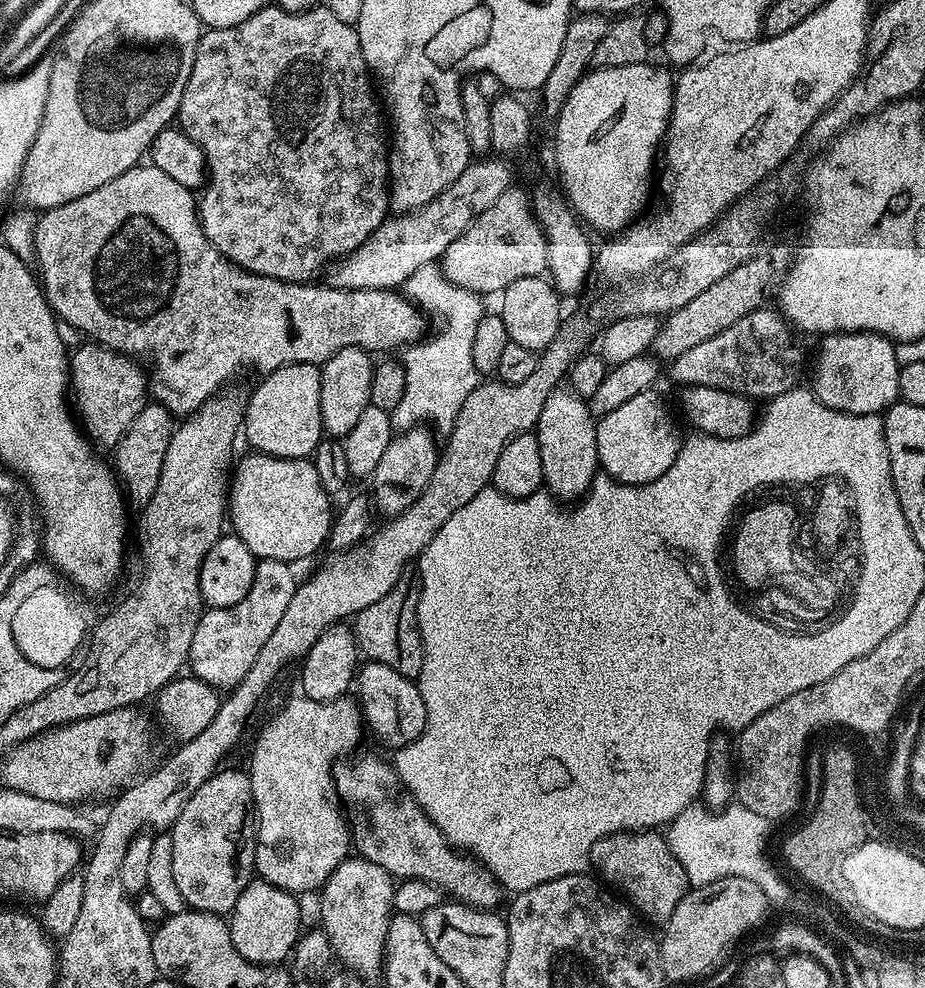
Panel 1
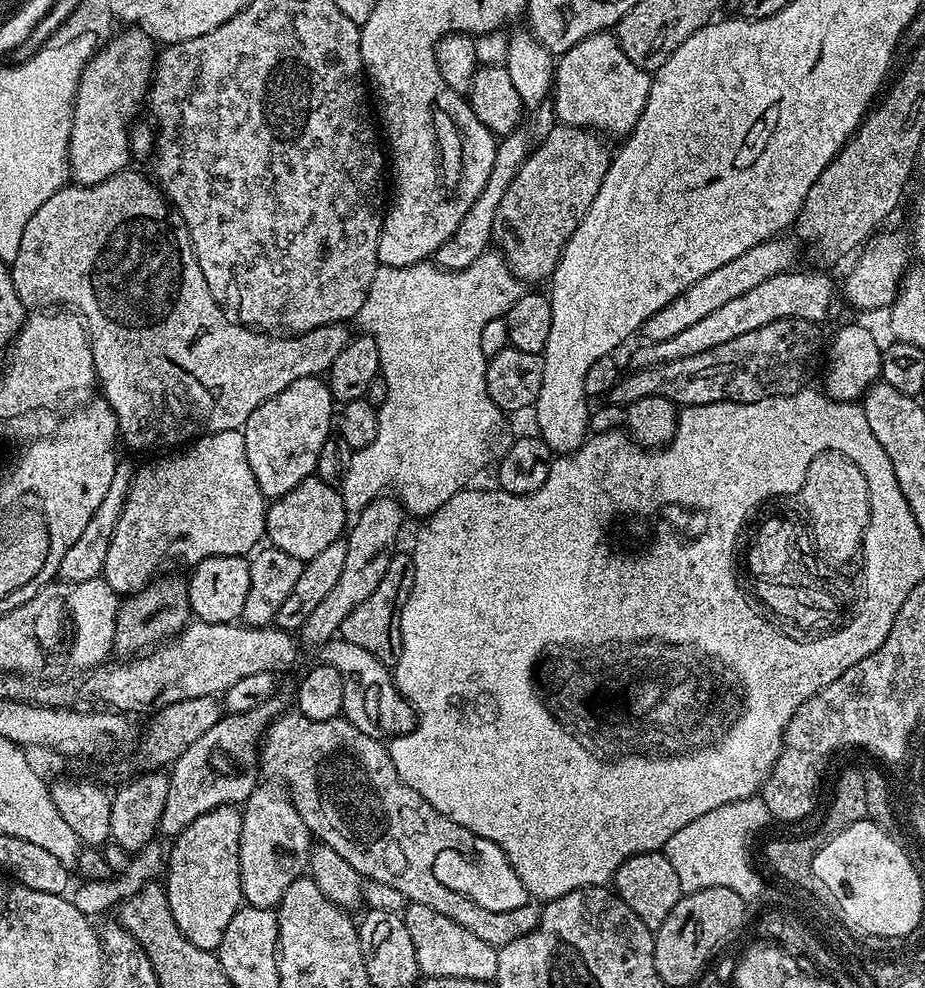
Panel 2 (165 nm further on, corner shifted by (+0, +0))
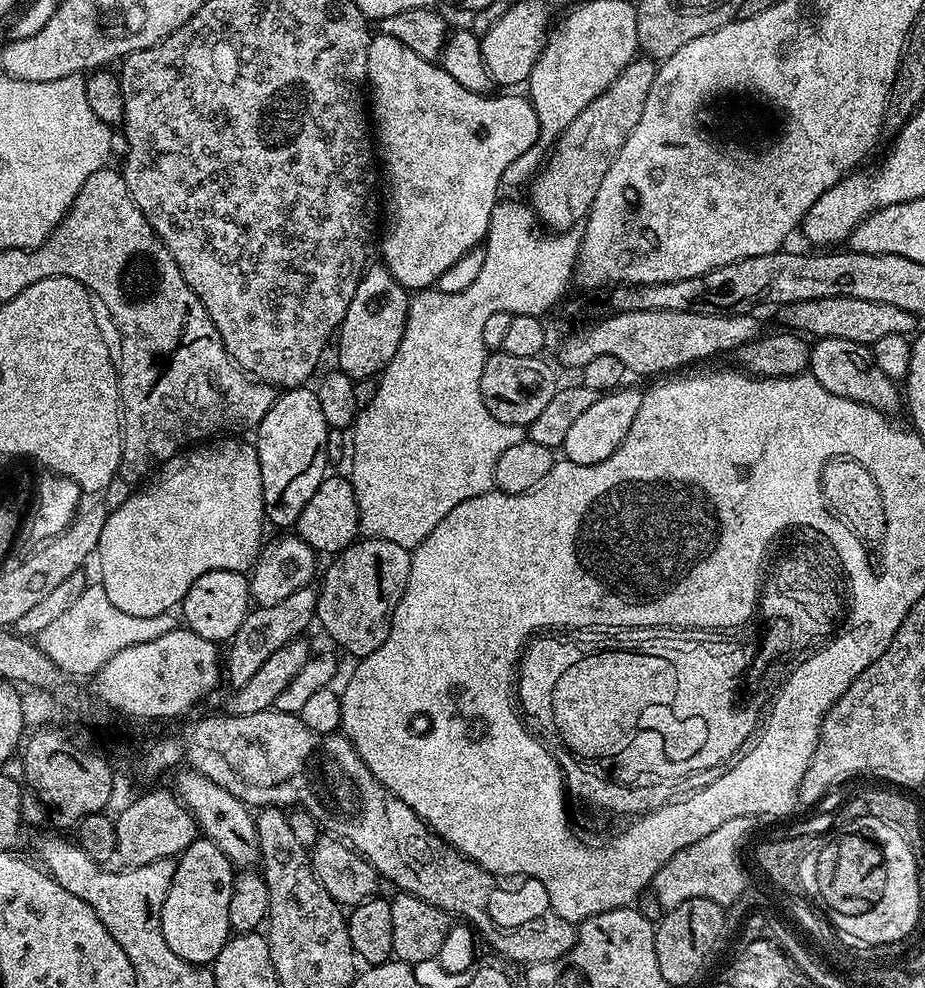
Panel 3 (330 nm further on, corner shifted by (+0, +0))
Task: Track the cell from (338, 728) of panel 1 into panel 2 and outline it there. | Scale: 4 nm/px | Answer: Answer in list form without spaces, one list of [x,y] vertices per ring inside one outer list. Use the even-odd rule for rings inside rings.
[[[264,783],[256,787],[242,805],[242,838],[238,846],[240,889],[245,905],[275,909],[282,894],[286,894],[286,886],[308,872],[314,840],[287,791],[275,783]]]

